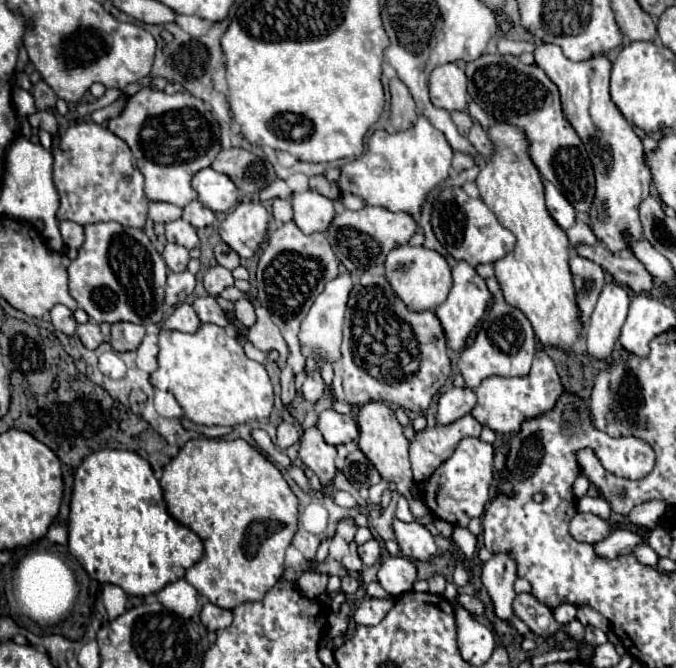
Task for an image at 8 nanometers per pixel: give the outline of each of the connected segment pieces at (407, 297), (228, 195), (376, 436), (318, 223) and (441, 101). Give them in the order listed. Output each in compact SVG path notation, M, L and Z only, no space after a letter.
M398 246L394 248L384 262L384 276L388 284L392 286L394 294L406 304L412 312L424 312L424 310L436 310L440 306L452 286L452 276L448 262L434 250L428 250L424 246Z
M204 168L192 178L192 186L198 192L198 200L210 206L214 212L228 212L238 202L238 188L226 176L214 168Z
M366 402L358 408L358 428L360 428L360 442L358 442L360 450L366 454L366 458L370 458L370 462L374 462L374 466L382 474L382 478L394 482L396 490L408 498L410 512L414 514L414 518L420 524L432 528L434 518L430 516L430 510L426 510L426 506L422 506L422 502L414 502L414 498L410 498L412 470L410 470L410 460L408 460L408 440L402 432L402 426L398 424L394 412L384 402Z
M306 190L292 196L294 222L304 234L326 232L334 218L334 202L318 192Z
M454 62L442 64L430 74L430 98L434 106L452 110L466 110L466 74Z

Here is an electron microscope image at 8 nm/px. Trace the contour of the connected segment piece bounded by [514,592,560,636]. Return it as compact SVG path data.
M518 594L514 598L514 614L538 636L548 636L560 630L560 624L554 620L552 610L540 604L532 594Z

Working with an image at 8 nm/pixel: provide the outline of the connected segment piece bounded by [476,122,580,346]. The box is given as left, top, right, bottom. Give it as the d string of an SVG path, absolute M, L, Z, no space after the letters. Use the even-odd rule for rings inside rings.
M508 122L492 124L488 138L494 144L494 152L486 166L480 168L476 186L500 224L516 236L514 250L494 262L494 274L504 300L522 310L522 314L532 322L536 338L544 346L572 346L580 338L580 322L574 302L572 274L568 268L568 238L544 206L544 184L530 158L530 140L520 126Z

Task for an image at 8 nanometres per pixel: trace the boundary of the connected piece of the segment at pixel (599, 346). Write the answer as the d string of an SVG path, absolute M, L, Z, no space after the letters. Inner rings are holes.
M614 282L604 286L596 302L596 308L590 316L590 322L584 328L584 336L588 342L588 356L596 360L606 360L612 354L614 344L620 336L620 328L628 314L628 304L630 296L622 286Z

